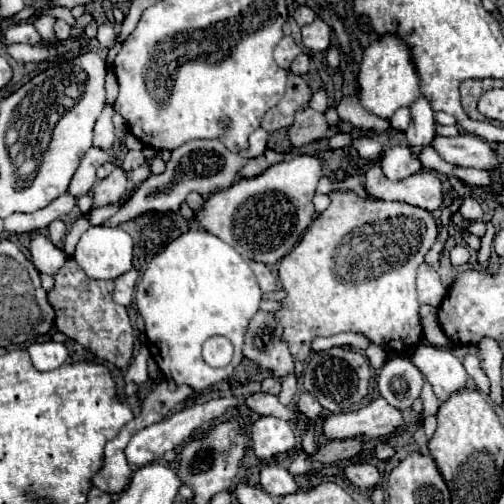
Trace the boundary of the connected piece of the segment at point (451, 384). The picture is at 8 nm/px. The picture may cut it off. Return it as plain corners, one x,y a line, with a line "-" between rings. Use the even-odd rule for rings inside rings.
419,344
401,356
421,370
421,374
433,386
433,392
441,402
445,402
449,394
465,388
467,372
461,360
453,354
453,350
437,348
431,344

